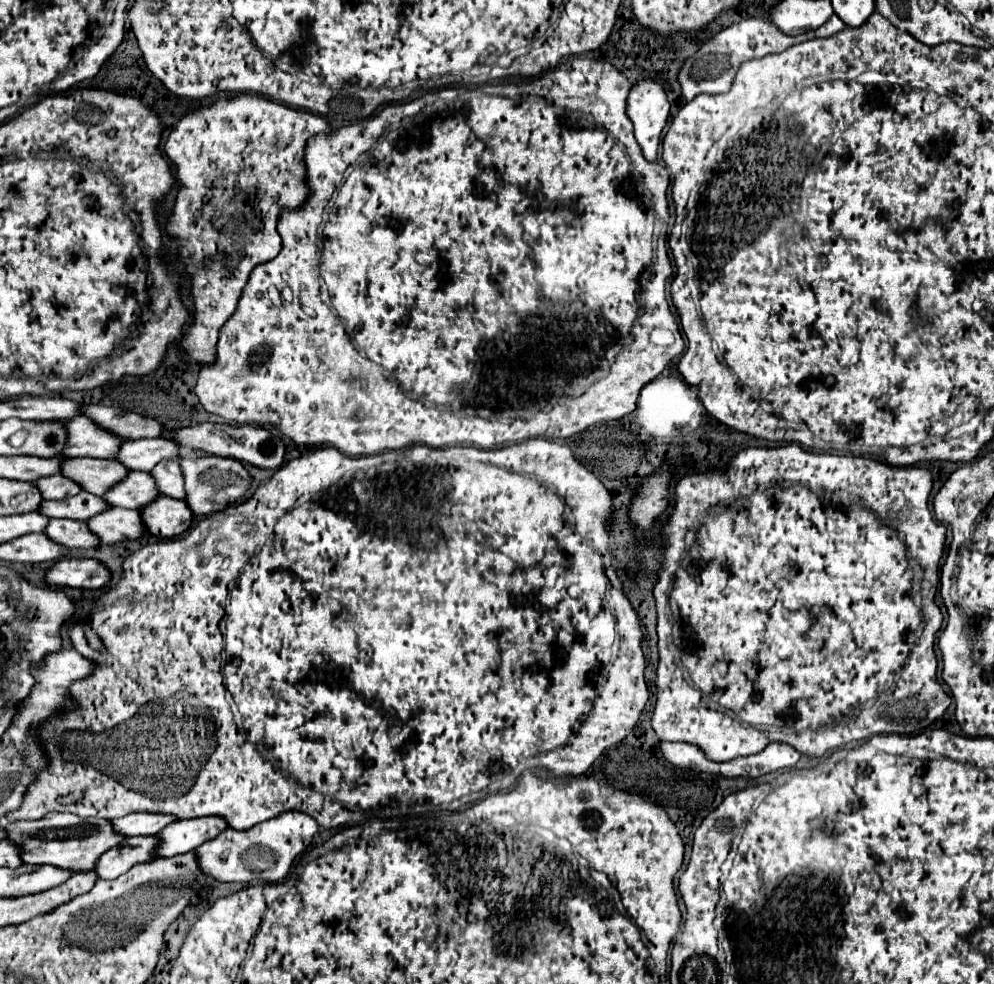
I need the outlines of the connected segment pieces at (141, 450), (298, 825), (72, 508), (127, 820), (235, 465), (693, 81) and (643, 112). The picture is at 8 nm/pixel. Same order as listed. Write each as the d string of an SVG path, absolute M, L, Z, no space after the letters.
M172 437L124 441L116 459L132 471L152 471L164 459L180 459L180 445Z
M302 811L280 813L280 817L272 817L272 821L264 821L264 825L254 825L246 831L226 829L220 837L206 841L196 849L198 863L208 877L228 883L250 883L254 879L264 881L282 881L294 859L306 851L312 843L318 825L312 817Z
M78 493L68 499L60 501L44 501L40 513L48 517L68 517L68 519L78 519L78 521L88 521L88 517L94 517L96 513L104 513L104 509L110 509L102 497L92 495L92 493Z
M130 813L128 817L120 817L114 823L114 829L122 835L134 837L134 835L156 835L164 825L170 825L172 821L178 821L178 817L168 817L164 813Z
M204 455L198 459L182 457L180 467L184 471L184 481L188 491L186 501L196 515L210 515L236 503L246 495L252 483L252 475L248 473L248 469L238 459L232 457L220 457L220 455Z
M832 15L822 27L818 27L816 31L808 31L808 33L802 33L802 35L786 35L786 33L780 33L780 29L776 29L776 25L772 25L770 21L766 19L746 19L746 21L740 21L738 25L732 25L724 31L720 31L718 35L714 35L710 41L706 41L694 57L686 59L684 67L680 69L680 85L682 85L682 97L684 101L690 101L694 99L696 95L700 93L708 93L708 95L720 95L720 93L728 93L728 89L732 87L734 83L734 77L740 69L740 65L748 59L754 59L754 57L764 57L768 53L778 53L782 49L788 49L796 43L802 43L802 41L808 41L808 39L816 39L816 37L830 37L838 31L844 29L844 21L840 21L840 17Z
M640 81L630 91L626 109L634 123L634 135L644 157L648 161L656 161L660 135L670 113L666 91L656 81Z

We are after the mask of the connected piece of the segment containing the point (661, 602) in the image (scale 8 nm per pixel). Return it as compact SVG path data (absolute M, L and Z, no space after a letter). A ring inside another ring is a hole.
M796 443L784 445L784 447L772 447L772 449L766 449L766 447L750 447L750 449L744 449L744 451L740 451L740 453L732 459L730 469L728 469L726 475L718 475L718 473L690 473L690 475L682 477L680 483L676 485L676 507L674 507L674 511L672 511L668 523L662 527L664 535L666 535L666 561L664 561L662 571L658 573L660 579L658 579L656 587L654 587L654 597L656 597L656 607L658 607L658 649L660 649L660 665L658 665L658 679L656 679L656 685L658 685L658 701L656 701L656 709L654 709L654 717L652 717L652 727L654 727L656 735L658 735L662 741L686 741L686 743L698 745L698 747L706 753L706 757L712 759L712 761L730 761L730 759L734 759L734 757L754 755L754 753L760 753L760 751L762 751L768 743L772 743L772 741L782 741L782 743L792 745L794 749L798 749L798 751L804 753L804 755L820 757L820 755L824 755L826 751L834 751L834 749L838 749L838 747L844 747L844 745L850 743L850 741L868 739L868 737L872 737L872 735L890 735L890 733L910 735L910 733L920 733L920 731L924 731L928 725L932 725L936 719L940 719L940 717L944 715L944 711L948 709L948 705L950 705L950 695L944 691L944 687L942 687L942 685L938 683L938 679L936 679L934 639L936 639L936 633L938 633L938 629L940 629L940 625L942 625L942 613L940 613L940 609L938 609L936 603L934 603L934 595L936 595L938 581L940 581L940 577L938 577L938 565L940 565L940 555L942 555L942 551L944 551L946 527L940 525L940 523L936 523L936 521L932 519L930 511L928 511L928 495L930 495L930 489L932 489L932 477L930 477L930 473L928 473L926 469L922 469L922 467L892 467L892 465L884 463L882 459L872 459L872 457L866 457L866 455L814 453L814 451L800 449L800 445L796 445ZM904 543L906 543L908 553L912 553L912 557L916 559L916 563L922 567L922 579L920 579L920 593L922 593L920 611L922 611L922 613L918 613L918 607L916 607L914 601L910 599L912 577L914 577L914 573L912 573L912 567L910 567L910 563L908 563L908 553L906 553L906 549L904 549ZM672 613L674 613L674 619L676 619L676 625L674 625L674 641L676 641L676 645L678 645L680 651L682 651L682 667L690 671L692 685L694 685L696 689L702 689L702 695L704 695L704 699L706 699L710 705L724 707L724 709L736 713L738 719L736 719L736 717L730 717L730 713L724 713L724 711L720 711L720 709L708 709L708 705L704 705L704 701L700 701L700 693L696 693L696 689L692 689L692 685L688 685L688 683L684 681L684 673L680 673L680 665L676 665L676 661L672 661ZM920 623L924 623L924 631L922 631L922 637L916 639L916 637L912 635L912 631L914 631ZM846 717L850 717L848 723L836 723L836 721L844 721ZM770 725L780 725L780 727L768 729Z

